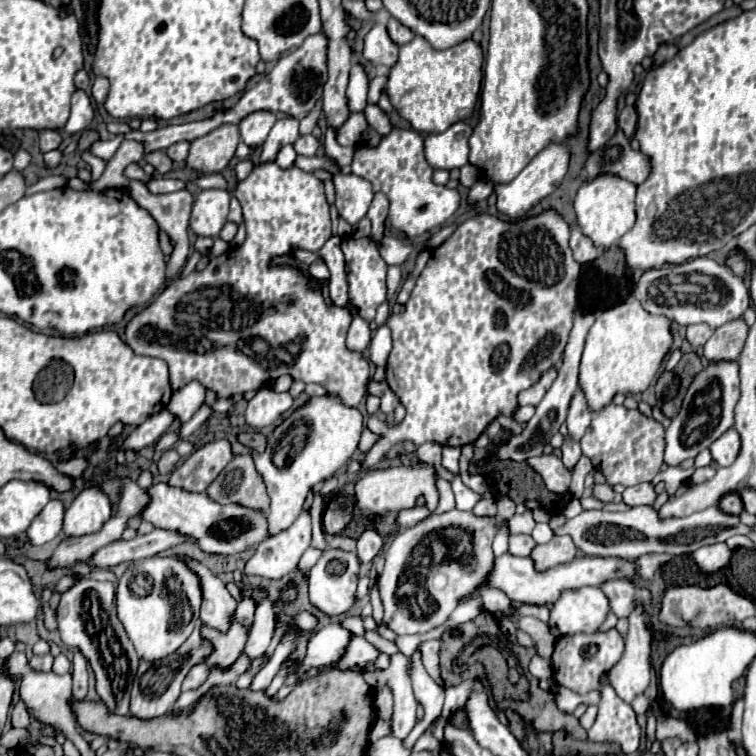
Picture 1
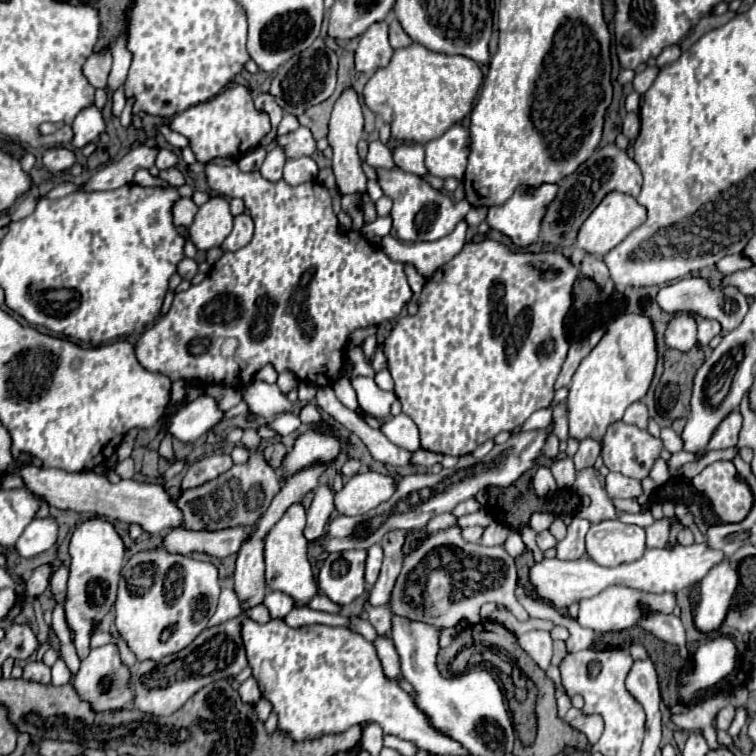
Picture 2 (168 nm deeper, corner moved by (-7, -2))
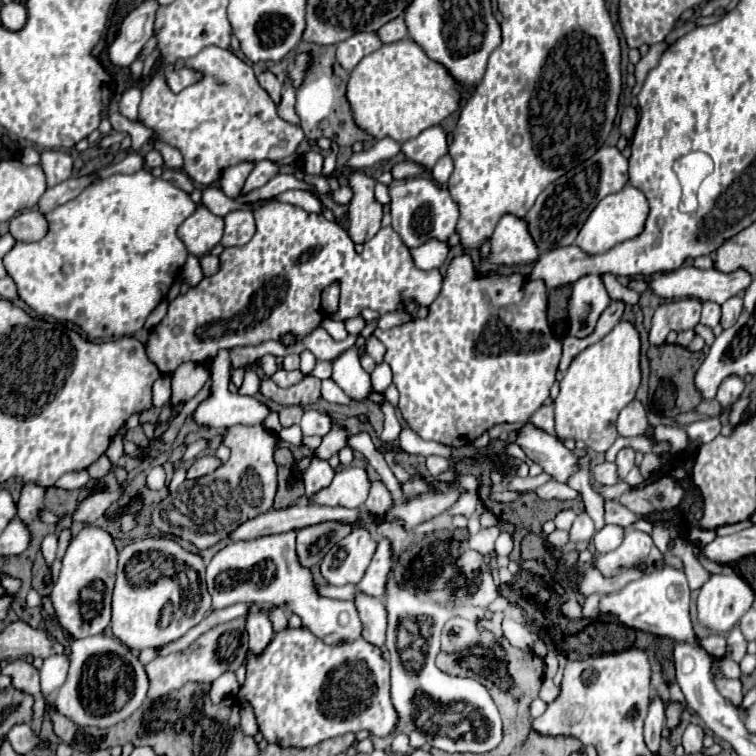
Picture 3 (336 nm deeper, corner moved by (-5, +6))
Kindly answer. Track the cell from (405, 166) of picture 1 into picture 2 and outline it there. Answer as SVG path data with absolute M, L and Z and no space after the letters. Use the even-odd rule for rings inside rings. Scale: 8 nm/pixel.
M398 167L392 171L378 169L378 183L380 183L384 195L388 195L396 203L396 209L392 209L390 217L394 221L394 229L396 229L400 241L436 241L436 239L442 239L448 233L452 233L454 227L462 221L458 217L458 213L465 217L472 208L464 198L454 203L454 209L452 201L448 197L444 197L440 191L434 191L418 175L404 173Z

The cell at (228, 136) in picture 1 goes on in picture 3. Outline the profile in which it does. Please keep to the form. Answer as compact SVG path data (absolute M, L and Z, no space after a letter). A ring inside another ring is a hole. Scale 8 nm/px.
M138 87L126 89L120 99L120 113L124 117L128 117L130 121L136 121L138 119L138 105L140 105L140 89Z

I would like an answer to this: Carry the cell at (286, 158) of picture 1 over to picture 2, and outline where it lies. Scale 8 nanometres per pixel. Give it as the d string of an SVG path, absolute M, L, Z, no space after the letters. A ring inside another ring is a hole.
M300 157L296 161L288 161L284 167L284 181L288 185L302 185L306 181L316 181L318 165L312 157Z

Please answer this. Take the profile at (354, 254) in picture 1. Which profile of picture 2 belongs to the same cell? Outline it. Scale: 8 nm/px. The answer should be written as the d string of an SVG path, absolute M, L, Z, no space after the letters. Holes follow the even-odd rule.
M208 165L206 181L214 193L244 201L256 225L254 237L244 249L224 253L200 285L176 293L170 311L158 317L138 339L138 361L148 371L162 373L170 381L200 379L204 385L222 383L242 389L254 379L260 367L272 363L278 373L292 371L300 381L310 381L318 387L332 385L342 375L348 335L354 329L398 317L410 303L412 289L404 273L404 263L392 261L380 247L370 245L362 233L340 233L336 215L332 213L330 191L318 181L308 181L298 187L286 181L270 183L258 171L242 173L238 165ZM228 337L238 341L232 357L220 353Z

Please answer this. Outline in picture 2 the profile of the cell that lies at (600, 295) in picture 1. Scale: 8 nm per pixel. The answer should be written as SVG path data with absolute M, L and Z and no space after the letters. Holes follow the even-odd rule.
M580 277L572 289L572 305L566 315L568 341L578 341L590 335L594 329L610 323L626 307L620 293L606 295L596 287L594 281Z

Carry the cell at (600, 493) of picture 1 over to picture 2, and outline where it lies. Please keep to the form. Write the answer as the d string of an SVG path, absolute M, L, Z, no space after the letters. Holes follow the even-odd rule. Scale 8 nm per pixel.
M614 499L614 507L616 511L624 511L624 513L640 513L640 503L636 499Z

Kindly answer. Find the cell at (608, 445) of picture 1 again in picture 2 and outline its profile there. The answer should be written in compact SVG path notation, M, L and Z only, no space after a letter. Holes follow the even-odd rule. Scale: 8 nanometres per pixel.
M618 421L610 425L604 437L602 459L610 471L618 471L634 479L644 479L648 477L654 461L660 457L660 449L660 439L652 437L648 431Z

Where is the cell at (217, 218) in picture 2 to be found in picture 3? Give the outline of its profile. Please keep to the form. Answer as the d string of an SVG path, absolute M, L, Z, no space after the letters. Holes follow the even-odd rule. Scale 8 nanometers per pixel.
M200 205L178 227L178 237L184 241L186 249L198 257L210 253L210 249L220 243L222 233L224 233L224 219L210 213L204 205Z

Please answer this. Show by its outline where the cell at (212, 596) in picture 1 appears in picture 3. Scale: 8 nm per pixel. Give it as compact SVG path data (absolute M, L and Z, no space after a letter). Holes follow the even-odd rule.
M286 627L274 633L262 653L248 651L246 681L238 693L240 701L250 703L258 727L268 743L282 747L312 747L324 739L344 735L348 731L370 731L374 737L386 737L396 731L398 713L390 701L390 665L382 659L382 651L362 637L352 643L328 645L306 627Z

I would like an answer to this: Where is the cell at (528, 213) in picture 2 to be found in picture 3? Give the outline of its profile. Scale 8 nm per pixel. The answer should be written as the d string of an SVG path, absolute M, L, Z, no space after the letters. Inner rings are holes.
M512 213L502 215L494 233L490 247L490 261L494 265L522 267L532 263L538 257L538 249L528 231L528 223L524 217L516 217Z

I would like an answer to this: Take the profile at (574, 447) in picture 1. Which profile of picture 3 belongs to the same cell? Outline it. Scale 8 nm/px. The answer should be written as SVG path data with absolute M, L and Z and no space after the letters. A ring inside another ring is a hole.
M606 501L604 503L604 519L606 519L606 523L630 527L638 519L638 515L634 515L630 509L626 509L618 501Z

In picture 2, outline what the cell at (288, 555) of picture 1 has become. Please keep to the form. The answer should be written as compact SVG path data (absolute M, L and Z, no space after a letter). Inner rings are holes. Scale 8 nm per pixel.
M318 485L314 489L314 499L310 509L306 511L308 523L304 529L304 535L310 543L318 541L324 535L324 527L330 519L330 513L334 511L334 501L332 501L332 489L328 485Z

